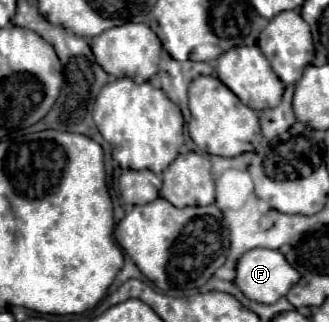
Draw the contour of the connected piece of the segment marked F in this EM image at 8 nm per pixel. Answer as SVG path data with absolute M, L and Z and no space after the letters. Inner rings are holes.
M251 249L237 261L237 277L235 285L243 291L243 295L257 303L275 303L299 281L299 273L287 263L281 251L275 249Z

